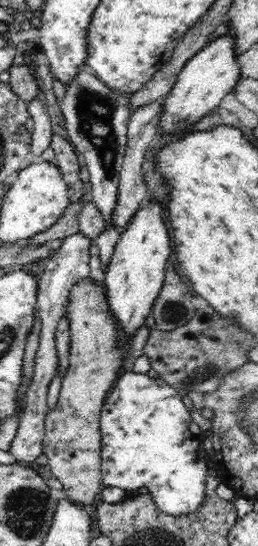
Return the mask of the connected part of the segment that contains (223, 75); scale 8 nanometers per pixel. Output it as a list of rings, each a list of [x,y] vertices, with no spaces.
[[[230,29],[228,33],[218,37],[200,50],[182,67],[176,77],[174,86],[163,97],[162,116],[158,130],[174,134],[176,130],[186,130],[212,113],[226,94],[237,86],[241,72],[239,52],[237,52],[236,33]]]

